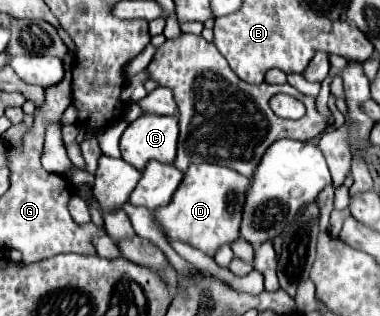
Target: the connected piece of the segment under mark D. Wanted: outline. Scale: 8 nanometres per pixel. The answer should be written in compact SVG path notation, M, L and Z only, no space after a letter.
M211 163L191 165L183 175L183 181L177 187L171 203L155 209L153 215L169 241L179 239L203 251L205 255L215 257L221 245L231 245L231 241L239 237L239 223L247 187L249 179L233 169Z

